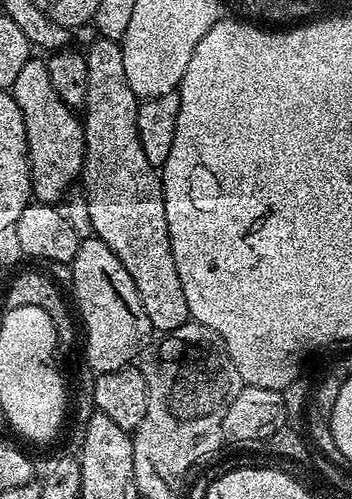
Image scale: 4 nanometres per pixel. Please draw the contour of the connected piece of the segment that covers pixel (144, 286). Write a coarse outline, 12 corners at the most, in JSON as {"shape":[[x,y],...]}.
{"shape":[[121,43],[84,52],[96,237],[157,333],[189,323]]}

